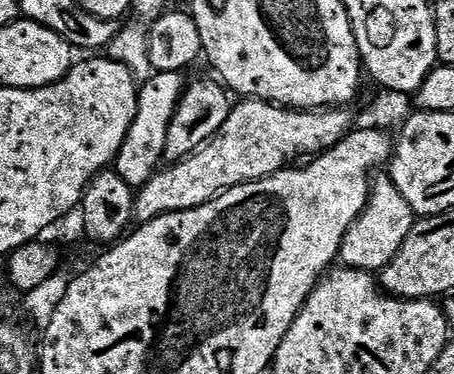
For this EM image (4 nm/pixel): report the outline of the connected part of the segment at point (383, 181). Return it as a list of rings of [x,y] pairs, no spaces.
[[[387,174],[378,175],[371,180],[367,205],[352,222],[350,229],[346,229],[346,237],[342,237],[339,262],[343,266],[353,267],[356,271],[379,273],[383,267],[390,265],[390,261],[394,261],[398,249],[402,249],[417,220],[412,206],[392,184],[391,178]]]

